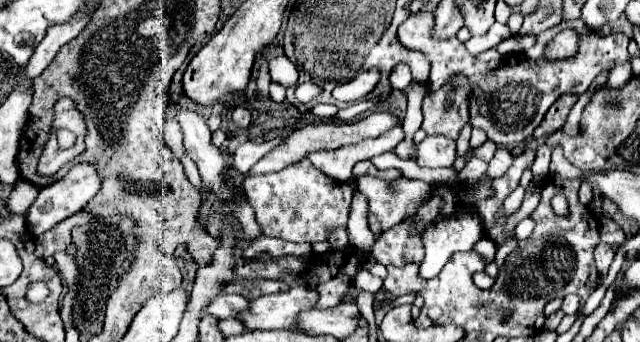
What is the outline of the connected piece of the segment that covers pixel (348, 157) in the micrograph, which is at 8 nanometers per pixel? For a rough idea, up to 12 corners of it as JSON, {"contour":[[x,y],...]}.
{"contour":[[402,126],[380,138],[306,158],[330,178],[350,178],[356,162],[390,152],[402,140]]}

